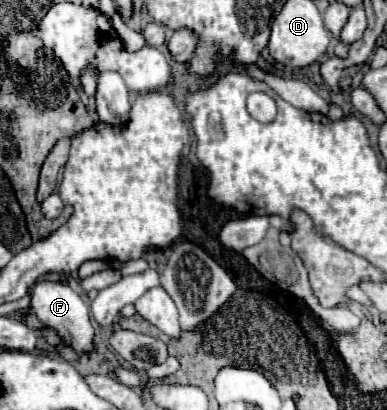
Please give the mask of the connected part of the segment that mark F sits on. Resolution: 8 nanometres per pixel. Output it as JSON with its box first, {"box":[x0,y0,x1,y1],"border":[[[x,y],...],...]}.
{"box":[31,282,95,354],"border":[[[39,282],[39,284],[31,286],[31,308],[33,308],[35,316],[39,318],[39,322],[45,324],[47,328],[57,330],[61,342],[65,346],[69,346],[73,352],[77,352],[77,354],[93,352],[95,328],[91,324],[89,306],[81,300],[81,296],[71,286],[61,284],[61,282]]]}

